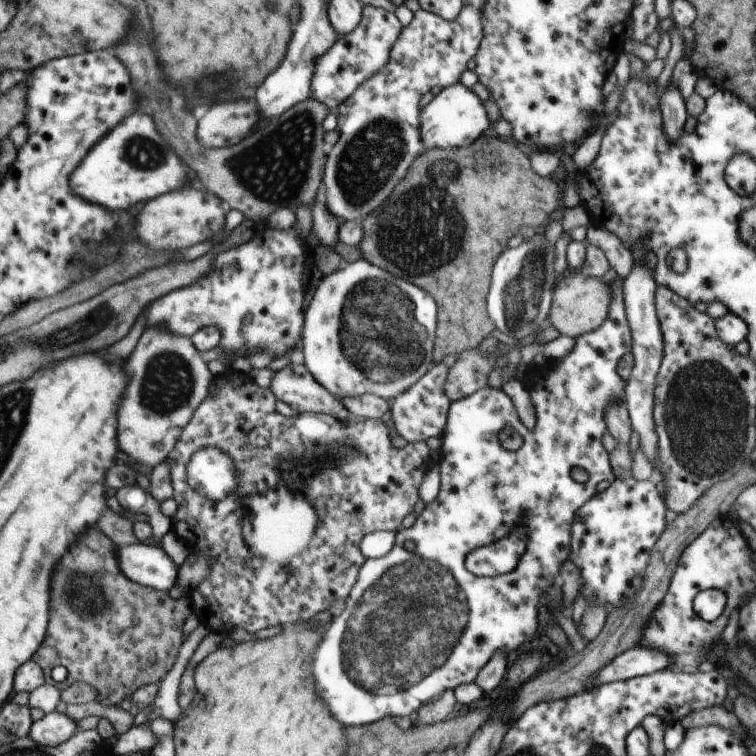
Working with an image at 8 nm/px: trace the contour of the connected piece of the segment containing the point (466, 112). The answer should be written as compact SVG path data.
M458 82L445 87L429 104L420 111L420 138L428 149L447 149L470 146L477 138L486 133L491 122L484 109L484 102L466 85Z

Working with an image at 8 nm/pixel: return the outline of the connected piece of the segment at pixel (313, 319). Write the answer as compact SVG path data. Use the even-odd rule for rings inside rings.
M364 258L352 261L346 268L336 269L322 278L305 310L301 338L304 365L336 398L372 393L390 401L406 392L435 365L433 347L437 337L437 314L437 302L424 289L390 276Z

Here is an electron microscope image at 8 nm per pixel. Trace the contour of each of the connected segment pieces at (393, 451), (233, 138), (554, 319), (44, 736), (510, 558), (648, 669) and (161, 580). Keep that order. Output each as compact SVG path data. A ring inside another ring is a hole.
M226 369L224 373L214 377L208 396L193 412L193 417L183 428L166 459L171 470L173 499L177 504L176 514L172 518L172 531L188 546L190 552L203 553L209 559L207 577L189 595L193 613L209 633L228 633L236 627L254 633L261 628L278 624L285 626L294 624L297 620L310 621L322 611L333 610L334 600L345 601L356 584L360 567L367 559L360 552L360 541L376 531L398 531L402 527L402 520L413 512L420 499L418 488L428 471L426 460L428 466L432 462L426 441L411 442L403 448L395 448L388 435L389 428L380 419L353 415L352 418L341 421L326 413L299 413L286 417L276 411L275 404L276 398L268 387L258 386L246 373ZM206 447L217 447L229 454L235 470L240 472L238 490L219 501L203 497L187 483L186 469L192 455ZM280 482L286 488L294 490L300 486L304 496L306 492L310 494L310 500L318 504L320 524L308 550L298 556L298 560L294 560L294 576L290 576L286 584L280 582L276 590L256 590L251 550L241 531L243 514L239 500L248 495L266 492Z
M254 96L236 102L214 104L198 120L198 142L205 147L210 146L210 142L216 142L210 147L218 147L218 142L232 145L246 138L258 124L258 120L260 114Z
M568 271L553 294L548 322L561 335L575 339L598 328L606 320L610 301L611 292L608 284L600 279L584 276L581 272Z
M57 711L33 721L28 737L42 746L55 747L69 741L77 733L77 721Z
M519 525L504 538L474 549L465 558L465 567L479 577L495 577L514 570L520 554L525 552L525 525Z
M634 646L624 651L606 666L603 666L597 675L593 676L593 684L596 687L613 682L624 682L631 678L647 675L668 668L671 659L660 651Z
M136 542L124 547L117 546L116 550L117 563L120 570L131 581L161 591L166 591L177 584L179 567L174 565L174 562L172 562L162 547Z

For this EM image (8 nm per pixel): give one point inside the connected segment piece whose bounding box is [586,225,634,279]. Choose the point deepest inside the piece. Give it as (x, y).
(620, 257)

